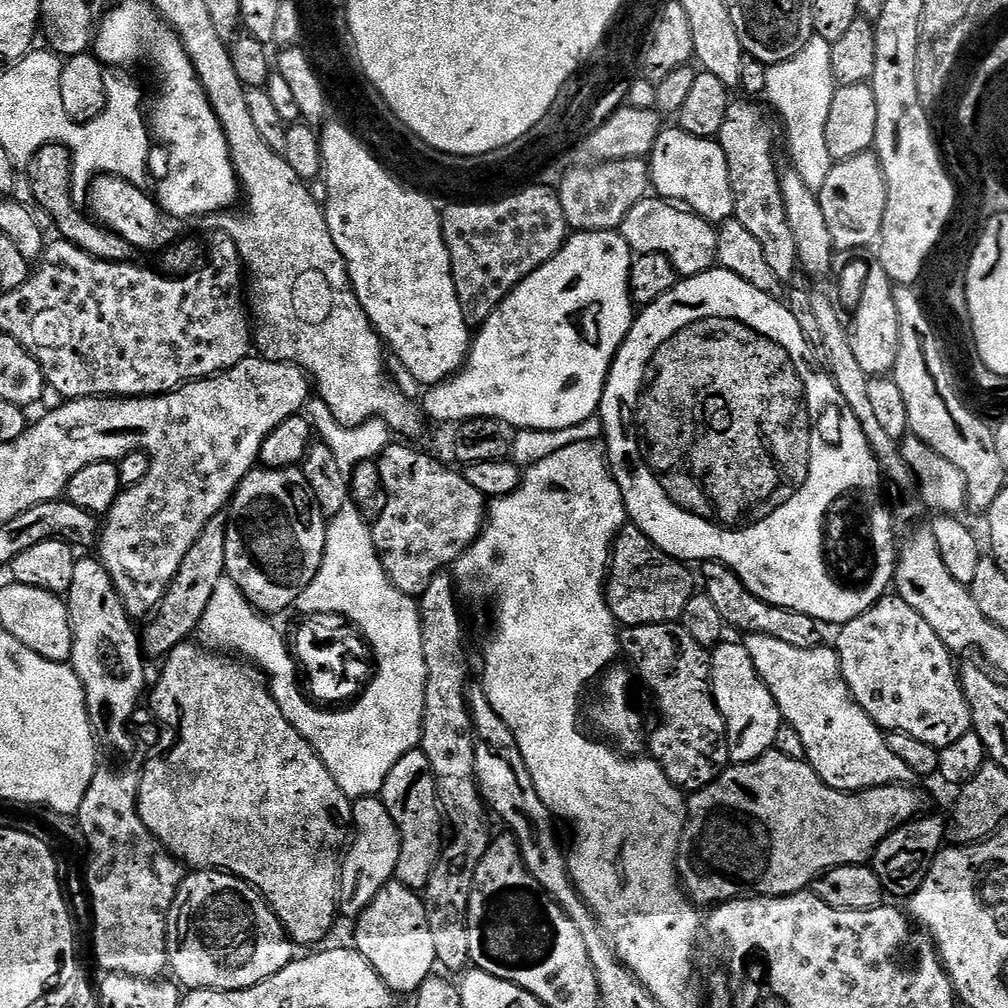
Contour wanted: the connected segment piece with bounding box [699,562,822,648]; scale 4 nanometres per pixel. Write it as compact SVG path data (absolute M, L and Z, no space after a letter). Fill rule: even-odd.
M704 562L699 565L699 568L700 576L704 579L702 592L714 602L715 609L721 614L721 618L729 629L737 628L740 634L760 634L778 638L778 642L786 642L789 646L798 646L799 648L821 647L822 625L820 621L810 618L806 614L798 614L794 610L786 610L762 602L762 598L750 594L750 590L746 590L743 582L724 564Z

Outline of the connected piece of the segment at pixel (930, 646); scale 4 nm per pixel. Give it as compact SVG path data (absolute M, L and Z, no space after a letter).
M895 594L885 595L866 614L854 618L843 625L834 641L834 647L840 659L842 678L850 690L850 694L866 710L866 714L885 733L901 732L910 734L910 738L918 738L918 742L926 742L937 750L950 746L950 742L958 742L962 734L972 727L972 715L968 703L960 689L960 677L957 669L952 669L953 653L930 630L930 625L922 619L902 598Z

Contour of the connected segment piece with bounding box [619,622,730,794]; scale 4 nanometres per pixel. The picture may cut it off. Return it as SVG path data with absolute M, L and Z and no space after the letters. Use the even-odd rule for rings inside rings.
M680 622L625 627L619 633L619 638L623 655L628 655L627 663L634 669L639 683L641 680L656 695L656 704L660 707L661 728L656 728L653 732L651 729L650 732L651 759L659 764L666 778L670 778L672 785L681 792L685 794L700 792L713 784L730 764L728 727L712 696L712 661L709 649L699 645Z

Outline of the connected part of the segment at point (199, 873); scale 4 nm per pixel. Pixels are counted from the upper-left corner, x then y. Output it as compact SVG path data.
M196 870L191 874L185 875L184 880L180 884L180 890L176 894L176 902L172 906L172 912L168 916L168 968L170 972L173 972L171 975L185 989L213 988L219 992L233 992L234 990L242 990L243 988L253 988L255 984L261 984L266 978L278 974L278 970L285 968L294 958L294 952L292 951L294 951L294 945L288 938L287 930L274 914L272 907L264 901L264 897L256 891L253 885L238 879L231 872L221 872L219 870Z

